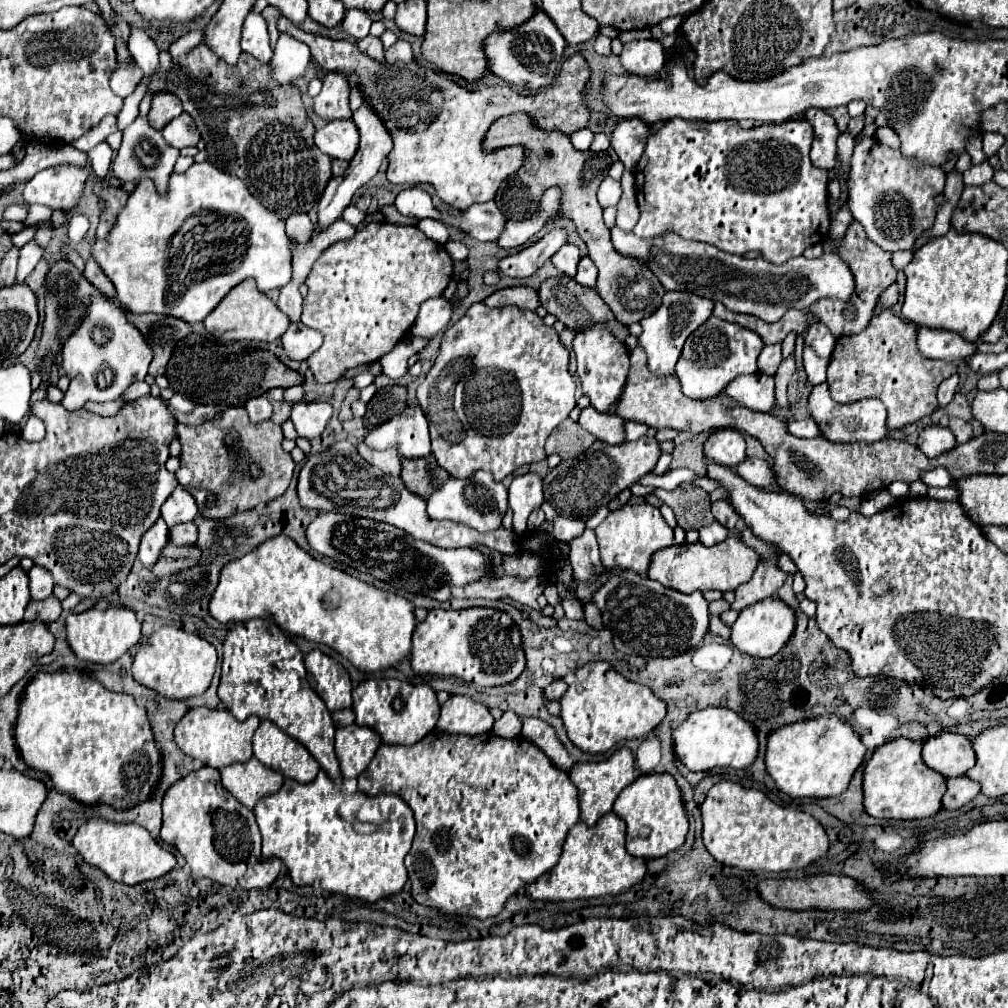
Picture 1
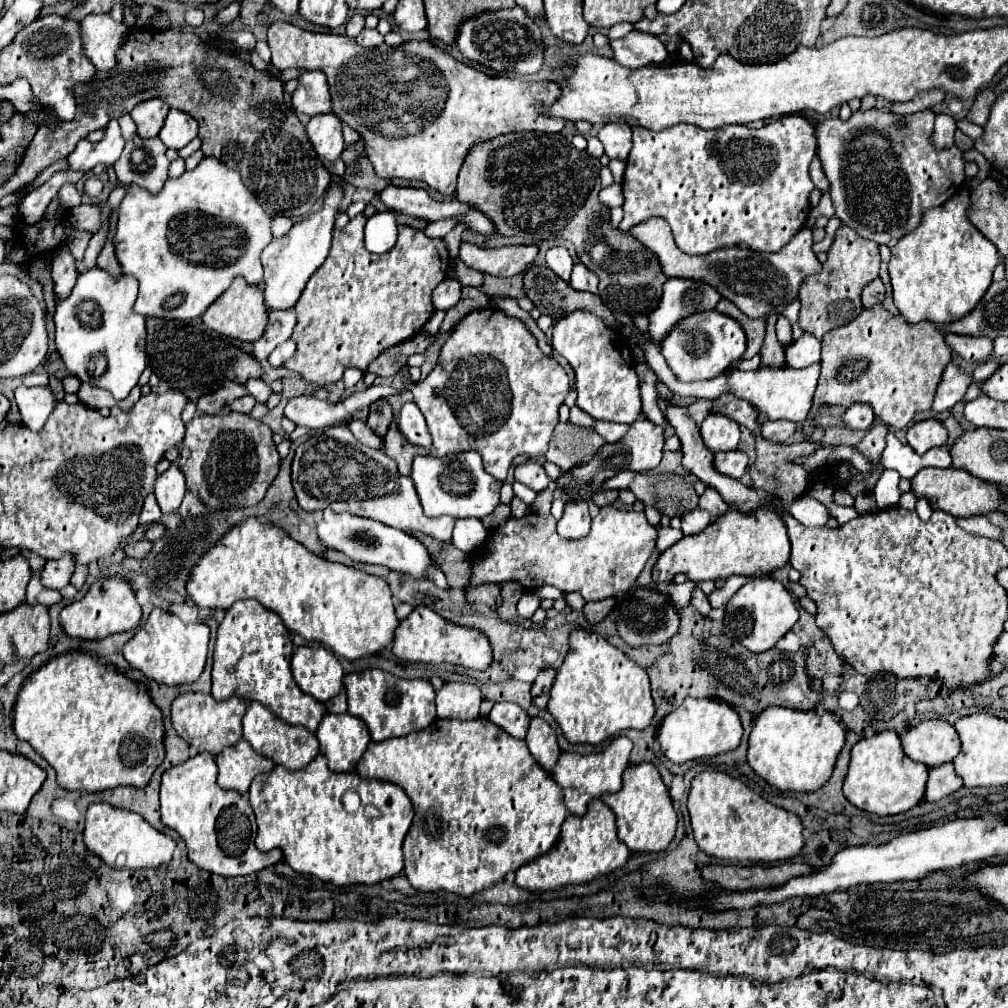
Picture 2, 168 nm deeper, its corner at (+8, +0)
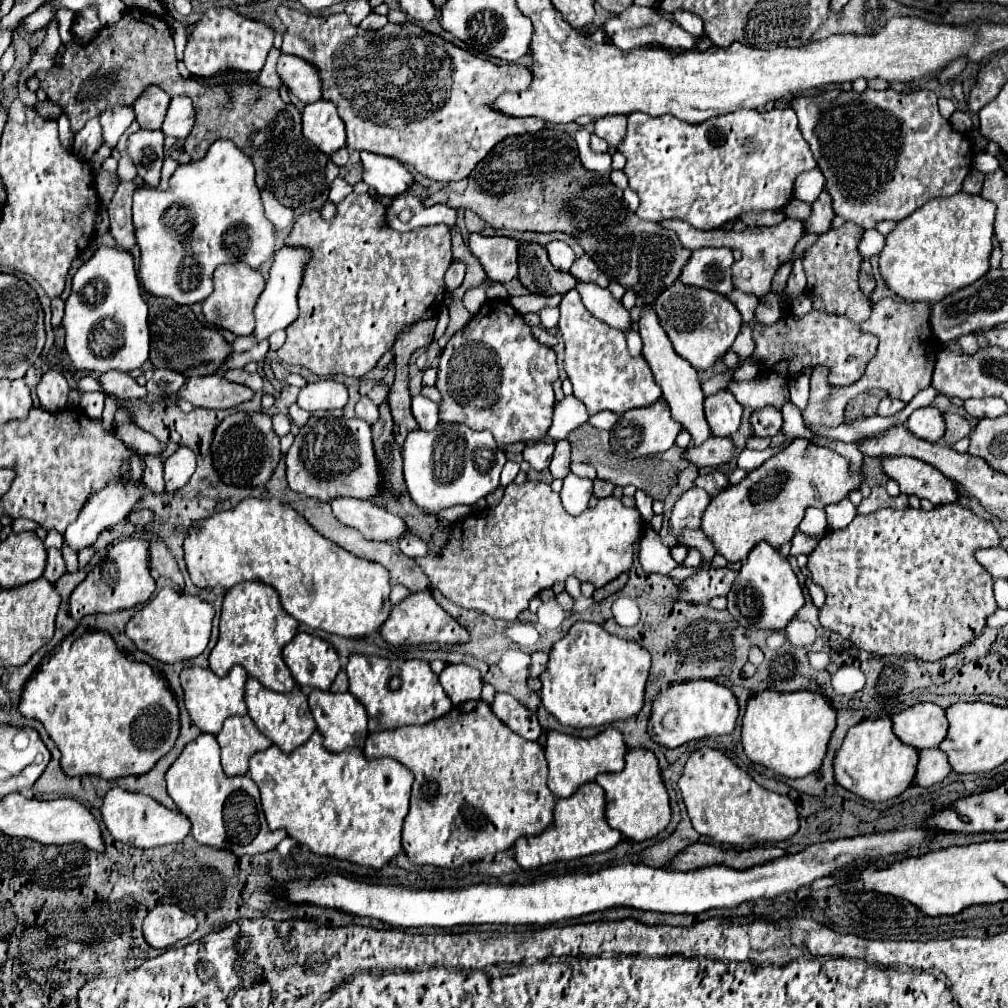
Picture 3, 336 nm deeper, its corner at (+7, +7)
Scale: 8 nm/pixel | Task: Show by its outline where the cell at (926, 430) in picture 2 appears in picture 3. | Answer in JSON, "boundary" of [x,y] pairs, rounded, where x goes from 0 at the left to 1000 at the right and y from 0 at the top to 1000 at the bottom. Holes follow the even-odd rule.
{"boundary":[[[920,403],[920,405],[908,407],[902,413],[900,425],[904,427],[904,431],[908,431],[914,437],[930,438],[938,429],[938,417],[936,417],[936,411],[930,405]]]}

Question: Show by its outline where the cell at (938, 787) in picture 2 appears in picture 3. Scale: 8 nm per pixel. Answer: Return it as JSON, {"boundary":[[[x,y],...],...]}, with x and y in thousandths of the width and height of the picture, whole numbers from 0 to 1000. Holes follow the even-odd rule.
{"boundary":[[[932,742],[916,744],[912,746],[912,762],[908,768],[908,778],[914,782],[928,780],[936,776],[943,768],[943,758],[939,754],[939,748]]]}

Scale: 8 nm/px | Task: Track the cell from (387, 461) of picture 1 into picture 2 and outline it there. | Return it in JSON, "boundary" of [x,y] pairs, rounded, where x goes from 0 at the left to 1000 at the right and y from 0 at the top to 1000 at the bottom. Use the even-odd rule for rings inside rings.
{"boundary":[[[351,416],[351,418],[347,420],[347,426],[349,426],[349,430],[355,434],[355,438],[363,439],[365,443],[373,443],[373,445],[379,445],[379,443],[381,443],[379,436],[377,436],[361,418]]]}

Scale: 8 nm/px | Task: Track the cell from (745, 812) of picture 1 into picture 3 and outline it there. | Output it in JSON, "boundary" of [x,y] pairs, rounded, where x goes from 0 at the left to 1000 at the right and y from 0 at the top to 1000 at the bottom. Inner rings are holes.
{"boundary":[[[689,744],[674,772],[674,784],[688,821],[705,829],[709,837],[725,841],[747,841],[757,835],[775,835],[793,823],[789,798],[775,788],[755,782],[739,764],[713,744]]]}

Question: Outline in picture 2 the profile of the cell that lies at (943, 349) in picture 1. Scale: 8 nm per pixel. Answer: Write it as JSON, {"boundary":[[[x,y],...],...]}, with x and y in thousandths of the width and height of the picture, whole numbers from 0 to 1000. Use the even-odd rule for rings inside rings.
{"boundary":[[[938,330],[938,338],[958,358],[970,360],[976,356],[982,356],[984,348],[986,348],[986,336],[984,334],[958,334],[958,332]]]}

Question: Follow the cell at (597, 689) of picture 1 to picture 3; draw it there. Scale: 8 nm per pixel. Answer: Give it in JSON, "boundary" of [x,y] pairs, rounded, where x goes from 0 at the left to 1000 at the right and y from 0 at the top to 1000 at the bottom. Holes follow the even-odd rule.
{"boundary":[[[570,617],[545,649],[543,665],[537,669],[537,696],[547,710],[551,710],[559,720],[564,722],[590,722],[606,718],[610,714],[620,714],[632,710],[638,702],[644,663],[646,651],[632,637],[616,635],[588,617]]]}

